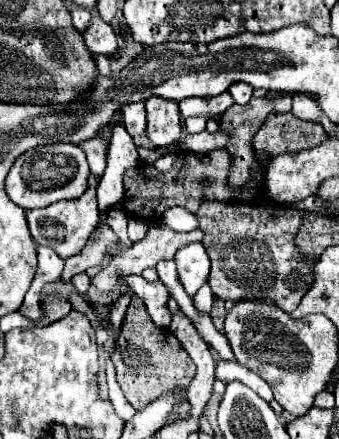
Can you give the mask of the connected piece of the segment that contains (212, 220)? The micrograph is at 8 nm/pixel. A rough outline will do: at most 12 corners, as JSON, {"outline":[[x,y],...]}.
{"outline":[[203,200],[223,302],[291,314],[311,288],[303,210]]}

